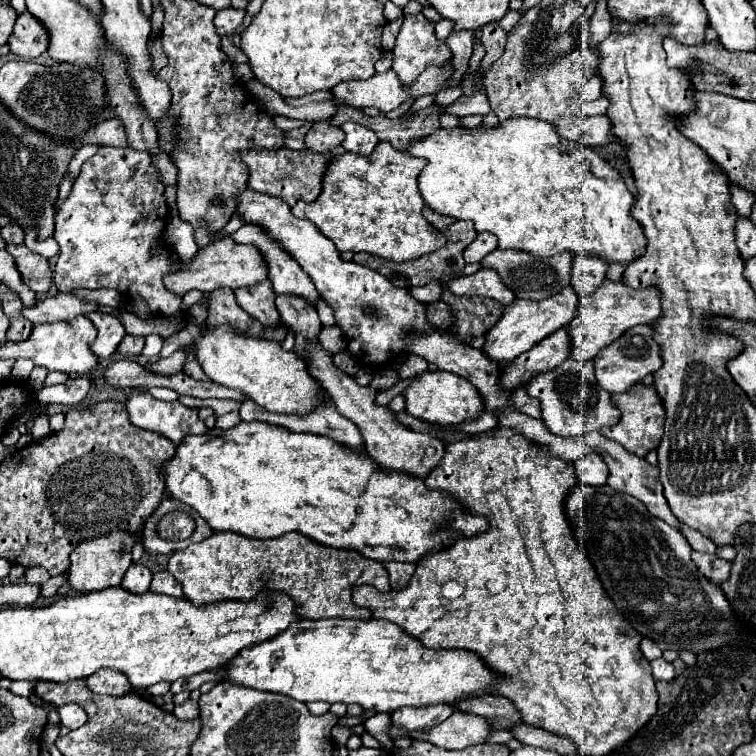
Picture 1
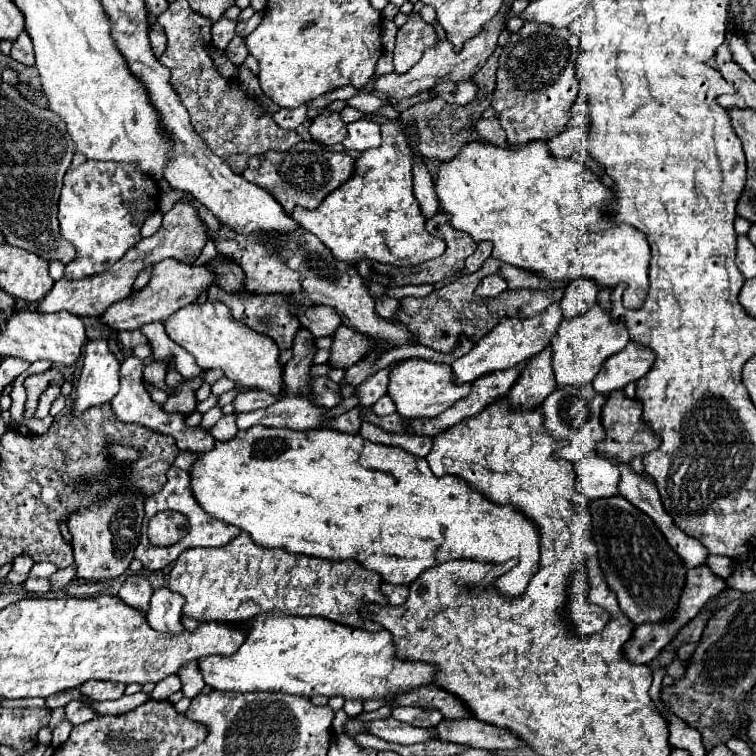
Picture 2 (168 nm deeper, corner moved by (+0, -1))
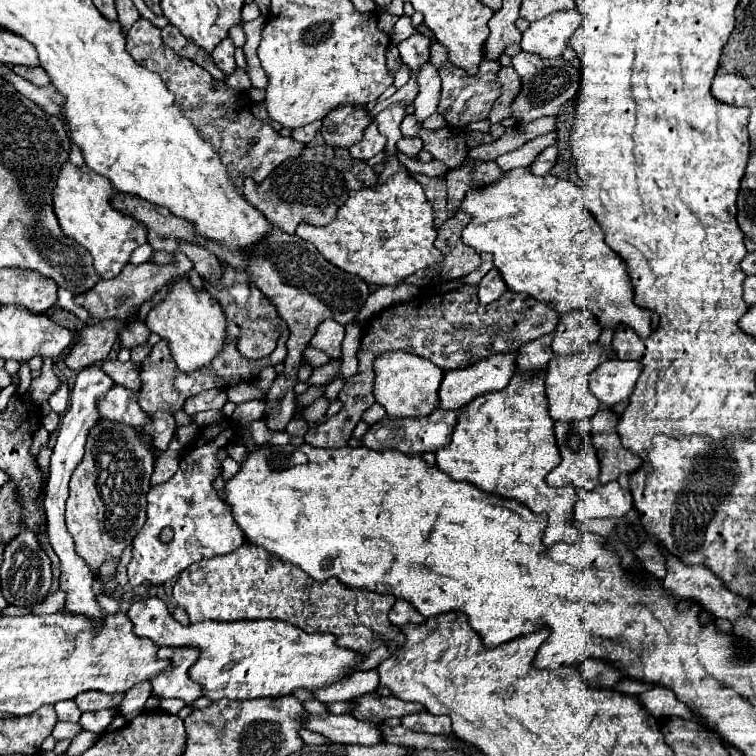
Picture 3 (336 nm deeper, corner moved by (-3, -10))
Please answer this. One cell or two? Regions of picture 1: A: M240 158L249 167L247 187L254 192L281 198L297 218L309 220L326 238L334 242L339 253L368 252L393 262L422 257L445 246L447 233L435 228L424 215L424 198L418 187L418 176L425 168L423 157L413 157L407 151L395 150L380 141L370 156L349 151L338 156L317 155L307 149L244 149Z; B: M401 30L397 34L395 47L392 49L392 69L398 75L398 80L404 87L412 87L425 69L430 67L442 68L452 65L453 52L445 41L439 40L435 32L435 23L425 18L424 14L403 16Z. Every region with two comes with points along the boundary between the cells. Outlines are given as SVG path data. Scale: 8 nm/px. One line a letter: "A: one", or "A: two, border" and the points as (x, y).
A: two, border (331, 156), (321, 177), (318, 196), (313, 201), (299, 198), (292, 207)
B: one

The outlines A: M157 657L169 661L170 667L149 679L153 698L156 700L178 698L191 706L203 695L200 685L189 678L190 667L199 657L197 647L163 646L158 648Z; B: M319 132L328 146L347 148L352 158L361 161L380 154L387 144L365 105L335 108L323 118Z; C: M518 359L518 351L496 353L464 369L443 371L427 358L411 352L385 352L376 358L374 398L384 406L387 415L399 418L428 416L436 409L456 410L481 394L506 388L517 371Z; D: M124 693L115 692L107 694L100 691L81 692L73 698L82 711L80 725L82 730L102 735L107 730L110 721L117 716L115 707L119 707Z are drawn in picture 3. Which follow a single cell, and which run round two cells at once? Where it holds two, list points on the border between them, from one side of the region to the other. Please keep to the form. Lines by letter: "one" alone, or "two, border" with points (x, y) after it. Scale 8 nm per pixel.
A: one
B: two, border (372, 121), (363, 130), (361, 137), (347, 148)
C: two, border (444, 371), (437, 393), (439, 408)
D: two, border (113, 709), (103, 708), (83, 712)

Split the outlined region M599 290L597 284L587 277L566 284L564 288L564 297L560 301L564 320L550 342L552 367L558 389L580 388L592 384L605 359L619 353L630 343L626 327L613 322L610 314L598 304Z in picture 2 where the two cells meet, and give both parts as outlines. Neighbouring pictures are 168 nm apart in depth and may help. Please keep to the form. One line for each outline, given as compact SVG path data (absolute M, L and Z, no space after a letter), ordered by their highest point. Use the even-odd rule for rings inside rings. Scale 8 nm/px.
M587 277L566 284L564 297L560 301L564 321L585 315L589 308L598 304L599 290L597 284L594 284L594 281L587 279Z
M599 304L593 305L593 308L589 308L581 317L563 320L550 342L556 388L580 388L592 384L605 359L619 353L629 343L629 332L626 332L626 327L613 322L610 314Z

